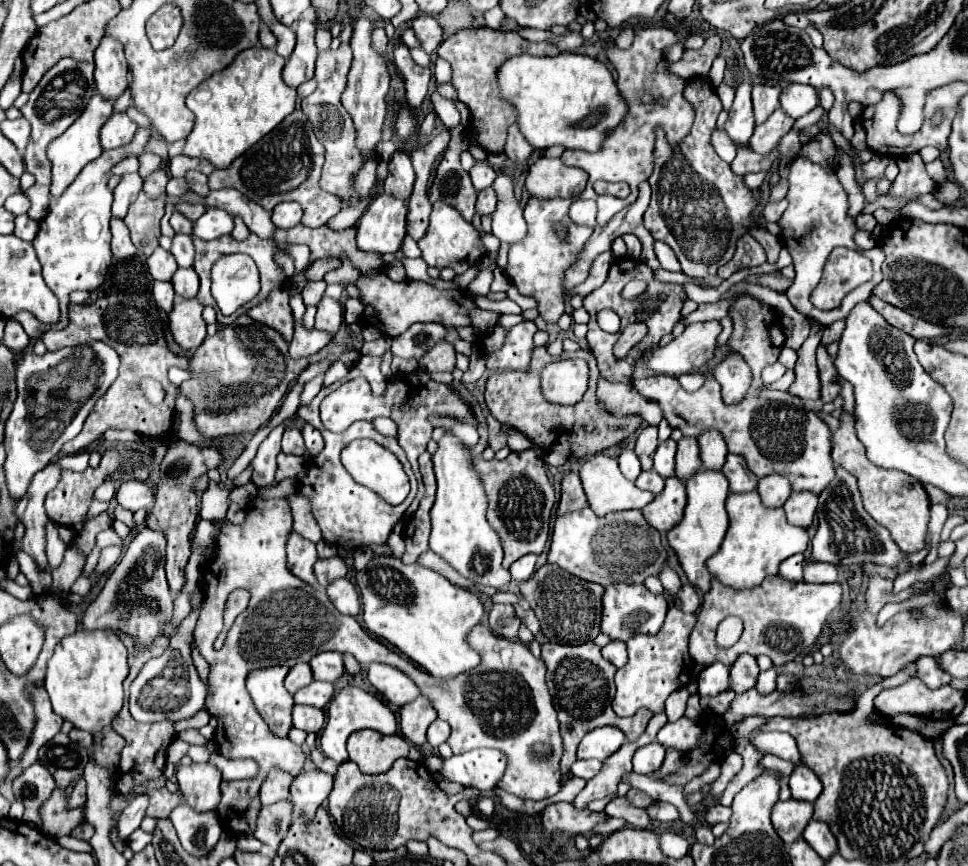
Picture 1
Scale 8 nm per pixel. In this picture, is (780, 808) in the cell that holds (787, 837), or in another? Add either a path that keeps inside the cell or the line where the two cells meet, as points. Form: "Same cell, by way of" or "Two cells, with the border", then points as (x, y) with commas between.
Same cell, by way of (784, 823)

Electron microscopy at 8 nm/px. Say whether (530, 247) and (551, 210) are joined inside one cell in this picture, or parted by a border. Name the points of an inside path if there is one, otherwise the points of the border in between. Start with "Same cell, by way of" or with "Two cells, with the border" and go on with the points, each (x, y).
Same cell, by way of (540, 227)

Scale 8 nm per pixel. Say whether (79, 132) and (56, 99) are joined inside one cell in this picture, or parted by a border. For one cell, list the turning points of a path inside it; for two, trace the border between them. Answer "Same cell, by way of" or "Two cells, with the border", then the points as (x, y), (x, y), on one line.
Two cells, with the border (53, 143), (54, 139), (60, 137), (66, 129), (70, 128), (70, 125), (76, 122), (76, 119), (80, 117), (90, 99)

